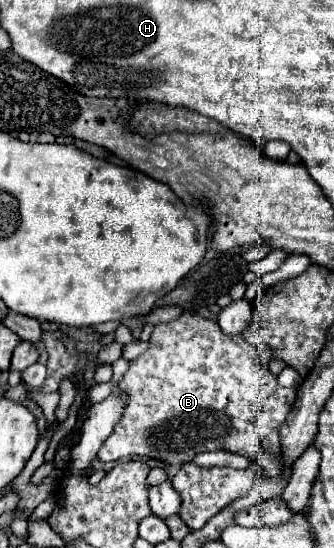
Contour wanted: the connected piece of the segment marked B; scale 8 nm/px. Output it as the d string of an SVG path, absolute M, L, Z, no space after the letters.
M185 312L179 320L157 324L151 334L149 350L131 362L129 372L119 382L117 390L127 390L129 404L115 432L101 446L99 460L113 462L137 454L167 464L185 464L199 452L229 450L247 456L265 478L281 478L285 464L279 444L279 424L283 424L287 412L291 412L295 390L283 388L277 382L277 376L269 372L271 360L271 348L259 350L247 344L243 336L227 336L211 318Z

